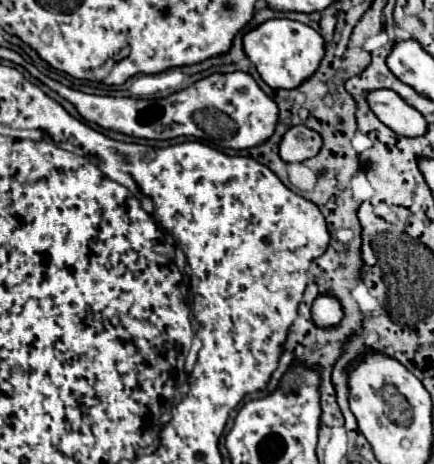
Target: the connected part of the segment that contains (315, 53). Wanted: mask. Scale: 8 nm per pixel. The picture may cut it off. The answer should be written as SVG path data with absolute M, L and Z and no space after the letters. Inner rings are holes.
M276 18L254 28L244 40L244 50L270 88L292 90L300 86L300 82L306 82L320 66L324 58L324 38L302 22Z

